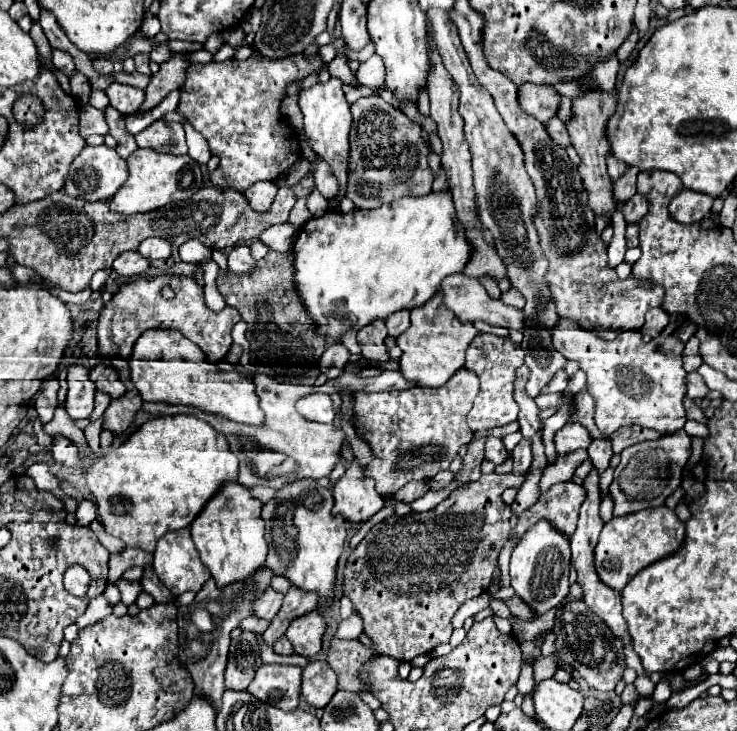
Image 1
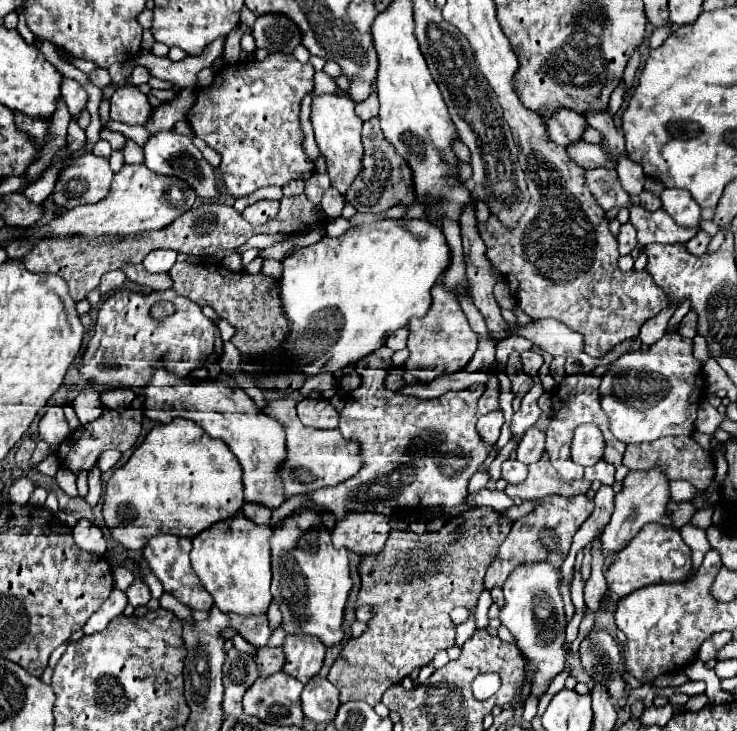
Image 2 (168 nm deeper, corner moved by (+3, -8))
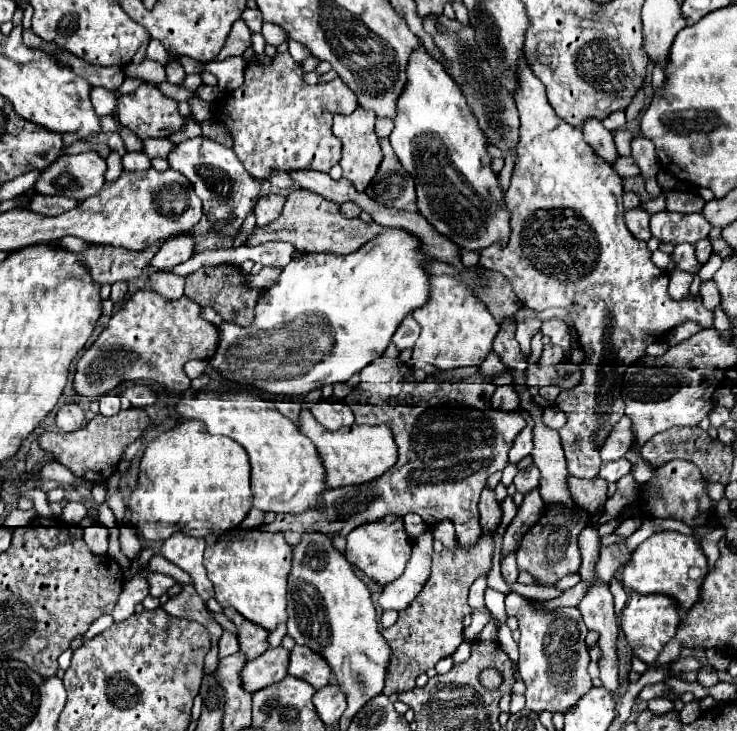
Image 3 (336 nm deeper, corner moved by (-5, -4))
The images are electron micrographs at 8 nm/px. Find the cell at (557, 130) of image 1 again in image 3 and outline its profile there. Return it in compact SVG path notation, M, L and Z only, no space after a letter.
M617 158L617 162L613 164L613 168L615 168L615 172L619 172L623 178L627 178L627 176L639 176L639 174L641 174L641 172L639 172L639 166L635 164L633 158Z

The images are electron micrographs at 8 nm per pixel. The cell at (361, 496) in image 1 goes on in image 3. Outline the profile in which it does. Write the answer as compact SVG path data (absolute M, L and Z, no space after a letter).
M386 516L383 520L362 524L352 530L347 536L345 556L355 568L363 570L367 578L375 580L383 588L403 574L405 564L411 556L411 546L413 542L403 528L403 520Z

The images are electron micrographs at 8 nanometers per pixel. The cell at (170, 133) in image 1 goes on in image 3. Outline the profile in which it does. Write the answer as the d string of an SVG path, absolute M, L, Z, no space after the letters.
M203 136L191 138L173 148L169 154L169 166L189 178L195 194L203 200L203 214L209 220L211 230L221 238L235 238L245 218L255 210L261 196L261 182L243 170L233 148L225 148L223 144Z

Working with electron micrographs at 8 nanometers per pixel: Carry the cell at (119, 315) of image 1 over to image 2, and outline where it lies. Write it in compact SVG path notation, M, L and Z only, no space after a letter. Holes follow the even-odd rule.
M115 290L99 310L95 334L81 358L81 374L113 388L145 386L151 376L151 364L155 362L163 362L169 372L185 378L191 370L219 362L221 354L223 342L219 328L201 312L199 304L175 294L173 290L149 294ZM159 300L171 300L175 312L165 318L153 318L151 306Z

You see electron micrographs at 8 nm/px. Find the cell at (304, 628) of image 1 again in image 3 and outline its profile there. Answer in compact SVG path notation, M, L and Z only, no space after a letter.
M295 644L289 658L289 674L309 682L313 688L323 688L331 680L331 668L323 660L323 656L315 654L307 646Z

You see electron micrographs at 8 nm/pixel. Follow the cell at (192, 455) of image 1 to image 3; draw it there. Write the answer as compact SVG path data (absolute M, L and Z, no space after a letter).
M199 420L177 424L147 444L139 466L137 490L129 498L131 524L137 529L160 524L201 528L207 535L236 529L251 510L249 476L247 452L235 440L209 434Z

